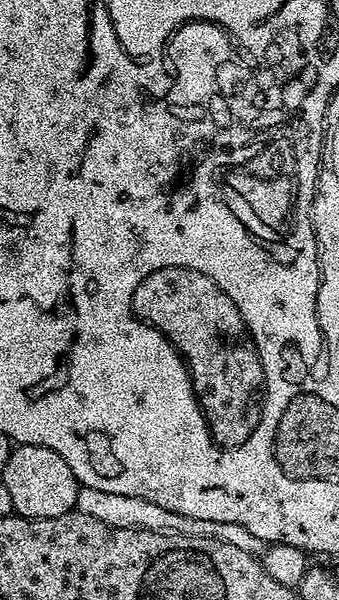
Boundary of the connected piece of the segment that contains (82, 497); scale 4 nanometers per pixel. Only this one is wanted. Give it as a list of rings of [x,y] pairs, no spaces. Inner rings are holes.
[[[80,486],[77,507],[86,515],[97,517],[97,521],[105,521],[105,525],[114,527],[140,527],[146,531],[162,531],[176,535],[208,535],[211,539],[229,541],[229,545],[237,545],[237,549],[245,549],[245,553],[253,556],[258,556],[265,547],[263,540],[253,537],[253,533],[249,533],[249,529],[241,525],[190,519],[169,509],[161,509],[161,505],[150,503],[141,497],[121,497],[121,493],[101,493],[101,489]]]

